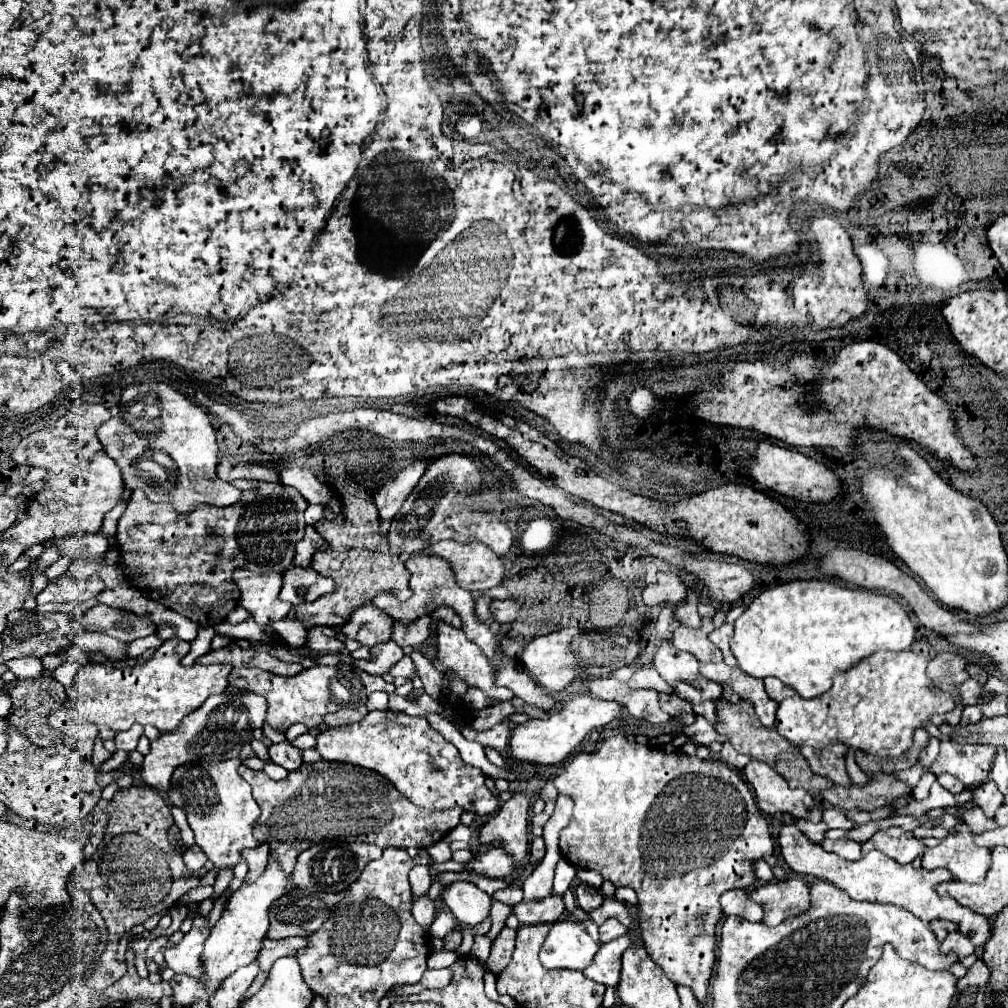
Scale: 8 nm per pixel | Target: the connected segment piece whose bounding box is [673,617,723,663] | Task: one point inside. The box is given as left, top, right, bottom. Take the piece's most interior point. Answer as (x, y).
(695, 641)

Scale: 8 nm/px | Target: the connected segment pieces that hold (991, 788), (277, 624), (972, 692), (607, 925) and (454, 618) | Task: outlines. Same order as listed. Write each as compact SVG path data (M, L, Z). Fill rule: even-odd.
M987 779L985 783L981 783L977 789L975 789L975 797L973 797L973 803L979 805L987 817L993 817L997 807L1003 803L1003 793L997 789L995 781Z
M285 617L281 621L273 621L271 627L293 649L301 649L301 643L305 643L305 627L295 617Z
M967 679L967 681L961 685L961 701L963 701L965 705L977 705L981 689L983 689L983 685L981 685L977 679Z
M609 919L609 921L605 921L599 927L599 939L601 939L601 943L607 943L607 941L619 937L619 935L625 935L625 933L627 933L627 927L621 925L621 923L617 923L615 919Z
M439 607L437 611L431 613L431 617L433 617L433 623L431 623L433 631L435 631L435 623L437 623L437 619L445 619L445 621L451 623L453 627L463 627L463 621L459 619L459 615L457 615L451 607Z

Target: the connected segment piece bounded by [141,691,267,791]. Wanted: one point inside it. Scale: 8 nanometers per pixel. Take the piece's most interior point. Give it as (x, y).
(218, 730)

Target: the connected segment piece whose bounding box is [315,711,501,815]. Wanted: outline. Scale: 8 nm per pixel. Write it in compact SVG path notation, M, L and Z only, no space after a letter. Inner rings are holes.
M371 711L359 723L321 731L317 735L315 749L325 761L351 763L385 775L405 797L409 797L419 807L461 807L465 811L487 815L501 805L499 797L487 789L483 771L467 765L459 757L457 747L445 741L445 737L435 731L425 717L409 717L405 713L393 711Z

